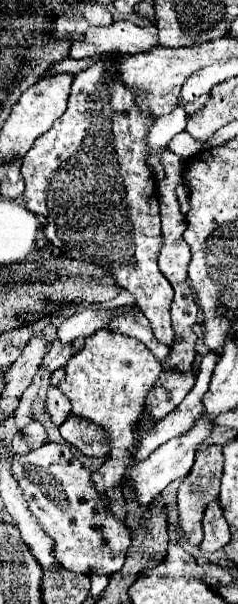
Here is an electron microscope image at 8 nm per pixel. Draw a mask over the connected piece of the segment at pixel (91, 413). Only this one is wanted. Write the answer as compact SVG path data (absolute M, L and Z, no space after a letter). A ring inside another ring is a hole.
M101 329L87 337L83 349L75 353L65 365L65 381L59 385L63 395L71 401L73 413L99 425L111 439L111 453L103 467L93 473L93 483L99 491L109 491L119 485L131 461L131 445L135 445L137 423L145 409L147 393L151 385L163 373L163 365L155 355L135 337L123 337L121 333L107 333Z

